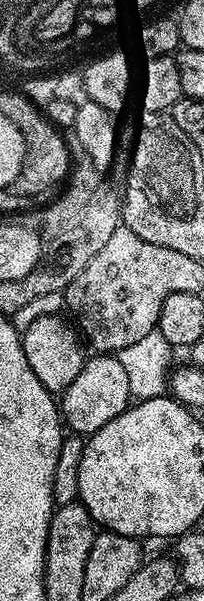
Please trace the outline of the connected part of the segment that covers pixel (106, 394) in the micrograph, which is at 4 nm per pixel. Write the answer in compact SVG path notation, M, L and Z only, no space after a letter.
M97 353L85 361L82 372L78 372L74 384L64 390L58 405L62 411L63 425L73 435L91 436L98 432L98 428L102 428L102 424L110 424L114 416L127 410L132 401L126 371L118 358L112 354Z

